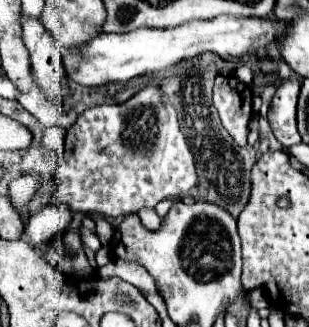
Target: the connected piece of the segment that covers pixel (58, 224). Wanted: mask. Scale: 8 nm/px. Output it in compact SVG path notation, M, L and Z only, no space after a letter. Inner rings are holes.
M43 206L37 214L29 216L27 236L35 250L41 248L57 236L57 232L67 230L71 222L71 210L67 206Z

